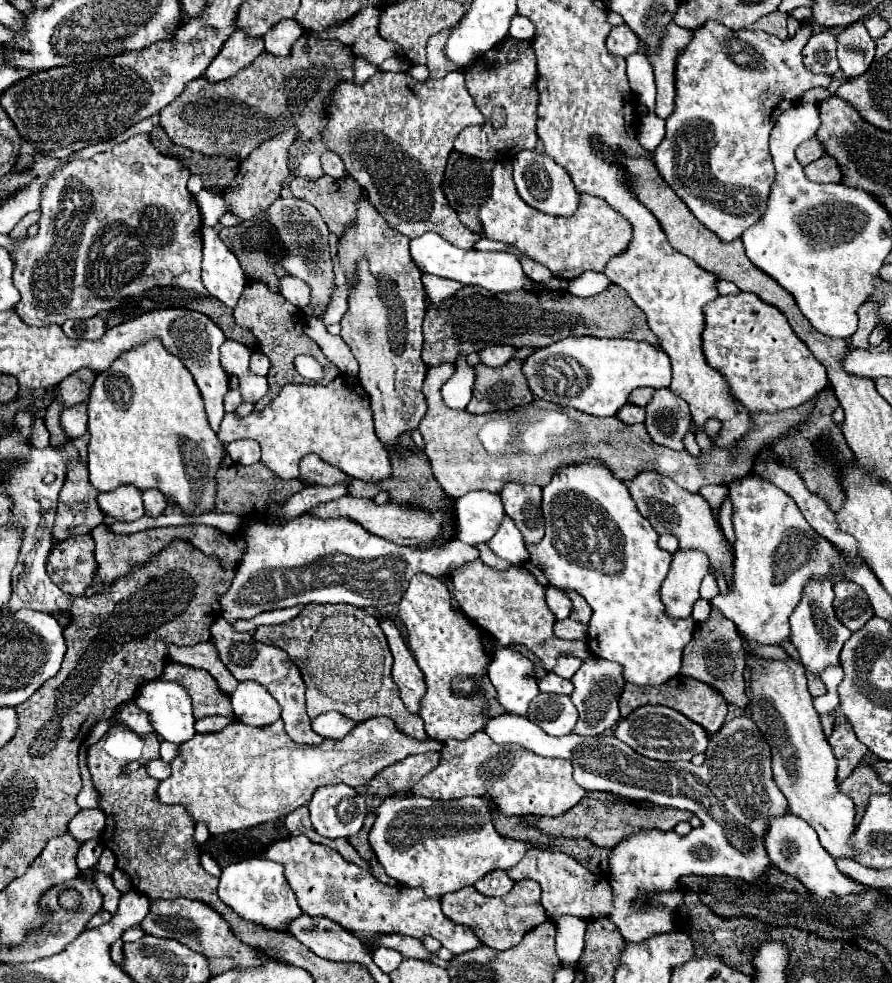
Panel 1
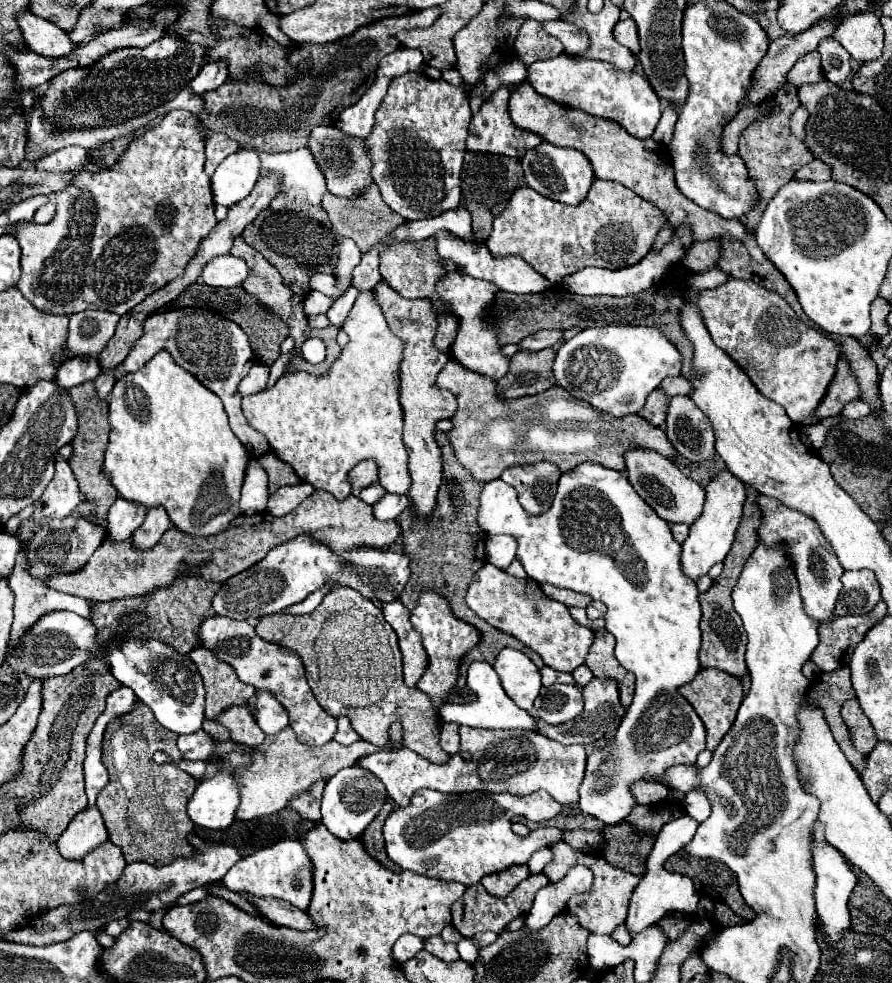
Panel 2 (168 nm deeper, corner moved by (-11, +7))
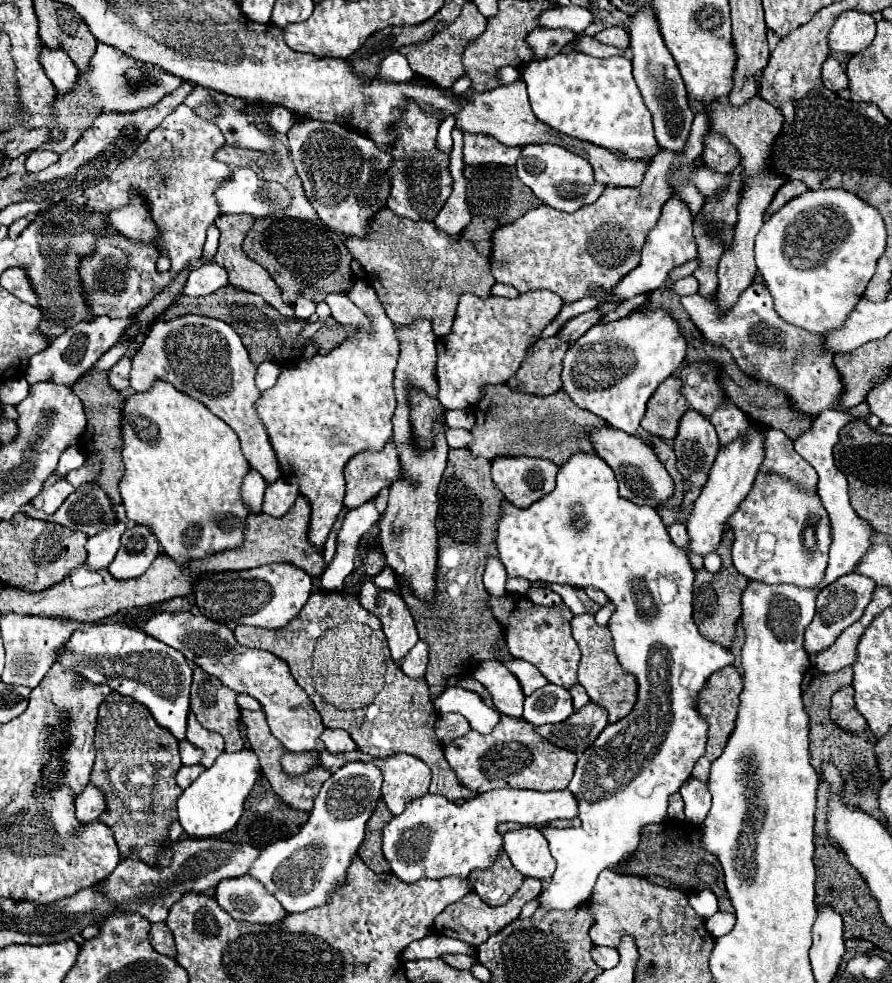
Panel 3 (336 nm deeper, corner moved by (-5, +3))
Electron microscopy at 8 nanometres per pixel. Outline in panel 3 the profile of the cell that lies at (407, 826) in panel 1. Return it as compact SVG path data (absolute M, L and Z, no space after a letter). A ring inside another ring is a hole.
M497 789L497 791L487 791L485 795L479 795L475 799L469 799L463 805L457 805L441 795L427 793L425 797L409 801L405 811L393 817L389 825L385 825L383 855L391 865L391 873L403 883L415 883L421 877L439 879L447 875L457 875L465 879L473 869L489 867L503 851L503 837L497 833L497 825L501 821L517 821L523 825L545 825L553 819L571 819L571 817L577 817L577 799L569 789L549 791L549 793L531 791L531 789Z

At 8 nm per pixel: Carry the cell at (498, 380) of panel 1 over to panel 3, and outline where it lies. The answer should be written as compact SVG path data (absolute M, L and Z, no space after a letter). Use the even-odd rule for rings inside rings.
M559 335L539 339L527 353L519 371L507 381L515 391L533 395L551 395L561 389L563 357L569 343L561 341Z

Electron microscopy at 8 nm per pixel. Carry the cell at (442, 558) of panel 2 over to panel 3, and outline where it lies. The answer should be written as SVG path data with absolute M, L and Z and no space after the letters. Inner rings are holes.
M449 449L445 477L439 485L439 551L457 549L461 559L455 569L441 565L437 569L437 593L433 603L425 603L413 597L407 585L399 589L399 595L405 599L415 625L419 639L429 647L429 665L425 681L429 683L431 699L437 699L451 675L471 675L477 669L477 663L493 659L493 649L501 637L501 627L497 625L487 591L483 589L481 577L489 557L497 557L497 519L501 515L503 495L495 489L489 475L491 461L469 455L469 449Z

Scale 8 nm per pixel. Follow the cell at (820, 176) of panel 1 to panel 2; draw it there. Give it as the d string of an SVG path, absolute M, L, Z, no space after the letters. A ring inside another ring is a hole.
M815 159L809 165L805 165L803 169L799 169L795 173L795 177L797 179L811 179L811 181L829 181L831 179L831 169L821 159Z

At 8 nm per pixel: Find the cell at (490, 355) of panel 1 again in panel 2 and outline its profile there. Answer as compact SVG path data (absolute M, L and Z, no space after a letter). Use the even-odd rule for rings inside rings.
M537 331L535 335L529 335L519 343L521 351L541 351L545 347L553 347L559 343L563 331Z

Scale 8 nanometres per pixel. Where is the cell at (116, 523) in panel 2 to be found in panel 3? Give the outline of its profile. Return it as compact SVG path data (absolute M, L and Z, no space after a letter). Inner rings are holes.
M119 521L119 523L111 525L109 529L101 531L99 535L87 539L87 545L85 545L87 561L85 561L85 565L89 569L97 569L97 571L107 569L109 563L115 559L115 553L117 553L119 545L121 545L119 539L121 539L125 529L127 529L125 523Z

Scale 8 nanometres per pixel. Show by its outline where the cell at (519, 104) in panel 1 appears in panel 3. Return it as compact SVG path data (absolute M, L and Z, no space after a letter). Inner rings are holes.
M465 135L463 161L465 165L515 165L521 147L507 147L487 135Z

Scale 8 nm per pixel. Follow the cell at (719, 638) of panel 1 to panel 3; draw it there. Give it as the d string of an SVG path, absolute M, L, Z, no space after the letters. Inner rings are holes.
M727 529L723 533L723 539L717 547L717 553L723 561L721 569L717 573L709 573L707 569L695 571L695 583L693 583L693 617L695 625L699 627L701 635L709 641L721 643L723 647L731 647L731 641L735 639L735 623L741 617L741 593L747 587L747 579L739 575L731 561L731 545L733 545L733 533Z

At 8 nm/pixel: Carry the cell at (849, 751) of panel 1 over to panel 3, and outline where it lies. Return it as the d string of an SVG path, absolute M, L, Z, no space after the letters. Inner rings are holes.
M847 685L841 691L837 691L831 699L831 719L843 727L849 729L853 733L861 733L865 731L865 717L861 713L855 711L855 701L853 701L853 687Z

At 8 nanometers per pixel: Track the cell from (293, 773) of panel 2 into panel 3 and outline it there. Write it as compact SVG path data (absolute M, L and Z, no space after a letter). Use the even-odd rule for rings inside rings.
M307 751L307 753L287 753L283 757L283 771L297 777L305 773L309 767L315 765L315 759L319 757L317 751Z

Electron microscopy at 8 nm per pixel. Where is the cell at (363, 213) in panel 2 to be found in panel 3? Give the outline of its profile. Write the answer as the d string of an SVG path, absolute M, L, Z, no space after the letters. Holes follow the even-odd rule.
M387 207L375 215L371 225L367 227L367 233L369 235L365 239L345 239L345 245L363 265L367 273L367 283L375 289L387 317L395 325L405 327L415 323L417 319L427 319L433 325L433 333L437 337L445 337L451 331L461 293L473 293L481 299L491 295L495 279L489 271L489 257L479 255L473 243L469 243L461 235L445 235L443 231L437 231L431 221L411 221L405 217L397 217Z

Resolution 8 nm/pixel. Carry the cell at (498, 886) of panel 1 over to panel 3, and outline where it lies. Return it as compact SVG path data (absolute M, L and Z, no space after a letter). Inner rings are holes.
M501 851L491 867L471 871L469 881L487 905L503 905L521 887L523 875L513 867L507 853Z

